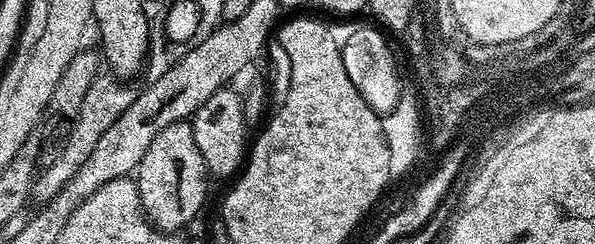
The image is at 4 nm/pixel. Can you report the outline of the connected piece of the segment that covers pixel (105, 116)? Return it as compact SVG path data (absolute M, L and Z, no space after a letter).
M109 72L98 73L97 78L91 80L91 88L87 88L87 92L83 96L83 104L79 107L79 116L74 120L73 127L68 134L64 135L63 141L60 143L61 151L50 160L46 170L44 167L34 177L31 191L34 203L36 201L37 204L50 202L63 188L63 184L67 184L67 180L71 180L71 176L75 176L75 172L79 172L79 168L83 168L83 160L87 160L87 156L91 156L95 143L103 137L103 132L107 132L107 128L111 128L111 124L115 124L115 120L119 120L119 116L123 116L123 112L127 112L127 108L131 108L131 104L137 99L139 90L133 85L132 81L122 80Z

